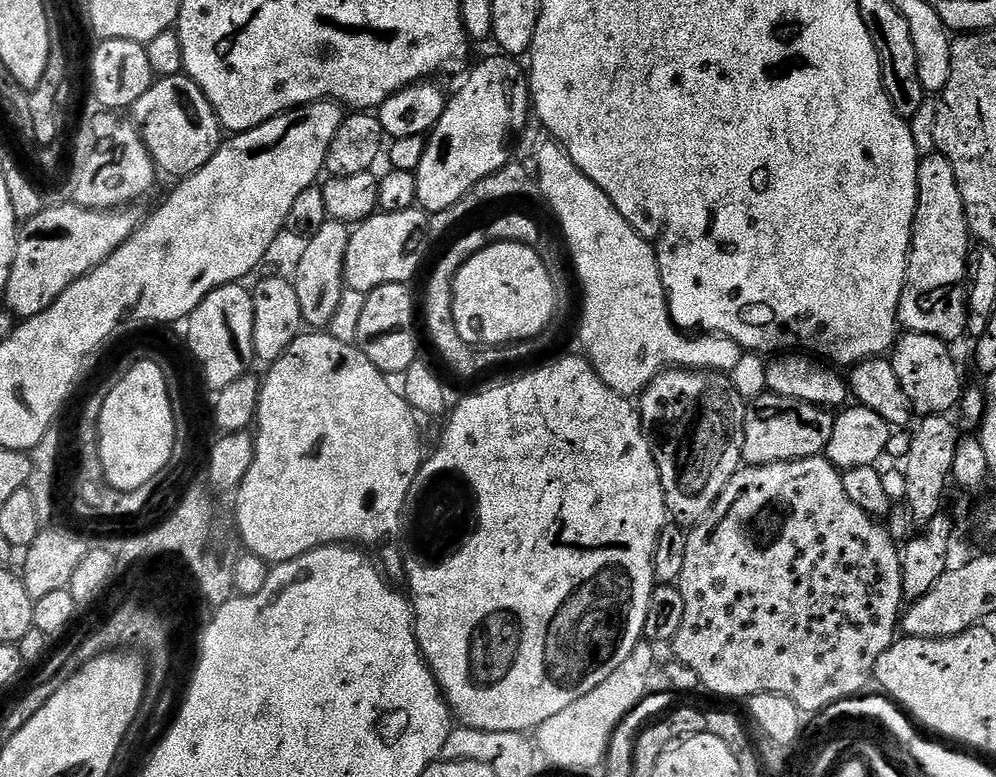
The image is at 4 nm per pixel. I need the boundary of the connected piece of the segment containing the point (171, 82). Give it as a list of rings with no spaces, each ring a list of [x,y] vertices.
[[[186,74],[159,77],[150,90],[134,102],[130,116],[152,161],[163,175],[165,172],[168,176],[183,178],[202,170],[202,166],[218,154],[222,143],[220,119],[216,117],[214,106],[210,106],[206,94],[202,94],[199,86]]]

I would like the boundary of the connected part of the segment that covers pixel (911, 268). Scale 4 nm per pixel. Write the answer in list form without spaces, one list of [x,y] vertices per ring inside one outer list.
[[[942,155],[925,156],[918,170],[918,206],[912,227],[912,245],[908,251],[906,282],[900,299],[898,324],[901,329],[930,334],[945,342],[953,342],[965,335],[968,327],[966,303],[966,273],[970,268],[970,233],[966,210],[962,206],[962,194],[958,194],[958,178],[954,178],[954,166]]]

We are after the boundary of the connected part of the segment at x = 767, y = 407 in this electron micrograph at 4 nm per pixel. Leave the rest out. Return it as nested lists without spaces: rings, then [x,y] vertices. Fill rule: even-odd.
[[[773,394],[759,396],[747,405],[744,414],[743,463],[777,464],[819,456],[827,449],[833,430],[834,416],[827,407]]]

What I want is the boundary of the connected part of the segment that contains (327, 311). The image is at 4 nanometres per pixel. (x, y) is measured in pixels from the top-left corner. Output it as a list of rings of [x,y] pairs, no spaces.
[[[331,218],[318,230],[318,234],[307,237],[307,244],[298,266],[291,273],[290,279],[294,290],[298,290],[298,302],[302,306],[302,318],[305,325],[312,330],[324,330],[337,313],[338,304],[346,289],[344,282],[344,259],[346,246],[352,233],[349,225]]]

